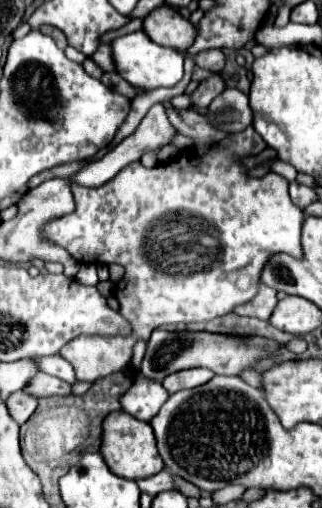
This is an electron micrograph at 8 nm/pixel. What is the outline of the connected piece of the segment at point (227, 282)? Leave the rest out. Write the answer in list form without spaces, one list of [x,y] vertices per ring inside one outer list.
[[[249,127],[247,131],[241,131],[241,133],[231,133],[225,137],[225,141],[221,143],[215,143],[209,147],[209,151],[203,155],[203,157],[195,157],[195,149],[191,151],[179,151],[175,155],[175,159],[171,161],[165,161],[165,163],[157,163],[155,167],[147,169],[143,167],[139,161],[127,165],[125,169],[121,169],[111,181],[107,181],[105,185],[101,187],[83,187],[83,185],[77,185],[77,183],[71,183],[71,191],[73,191],[73,197],[75,197],[75,205],[77,209],[71,213],[71,215],[65,215],[61,219],[55,219],[53,223],[47,225],[45,229],[45,235],[55,241],[57,245],[61,245],[63,249],[67,249],[77,261],[81,263],[103,263],[103,265],[111,265],[111,263],[117,263],[125,269],[125,275],[123,275],[123,281],[117,283],[117,299],[119,299],[119,305],[121,305],[121,315],[131,323],[133,327],[133,333],[131,337],[121,337],[121,335],[115,335],[115,337],[105,337],[105,335],[83,335],[83,337],[77,337],[75,341],[69,341],[63,349],[61,349],[61,355],[73,365],[75,369],[75,377],[77,381],[87,381],[87,383],[95,383],[97,379],[101,377],[107,377],[115,371],[121,371],[129,365],[131,361],[131,355],[133,355],[133,345],[137,339],[149,339],[151,331],[155,327],[161,327],[161,325],[169,325],[169,323],[193,323],[193,321],[209,321],[209,319],[215,319],[215,317],[223,317],[227,313],[233,311],[233,307],[241,305],[241,303],[247,303],[249,299],[255,297],[257,293],[257,287],[259,287],[259,275],[261,275],[261,269],[263,265],[267,263],[267,259],[273,255],[273,253],[289,253],[293,257],[301,257],[301,225],[303,225],[303,217],[305,213],[293,205],[291,197],[289,197],[289,181],[277,173],[267,173],[265,177],[257,179],[257,177],[249,177],[245,165],[241,163],[243,157],[251,155],[251,153],[259,153],[259,151],[253,151],[253,147],[267,147],[267,143],[263,141],[263,137],[259,137],[259,133],[255,133],[253,127]]]

